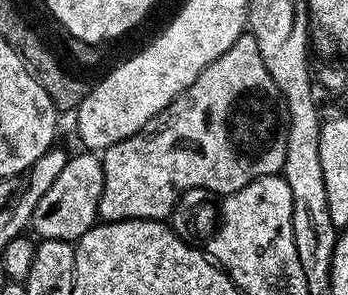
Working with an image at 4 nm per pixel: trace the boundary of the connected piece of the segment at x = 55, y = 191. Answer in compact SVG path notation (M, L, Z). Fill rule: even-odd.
M79 150L76 156L68 155L61 174L57 175L53 186L42 195L36 209L33 210L30 231L39 240L79 241L99 220L99 203L104 186L103 162L94 151Z

